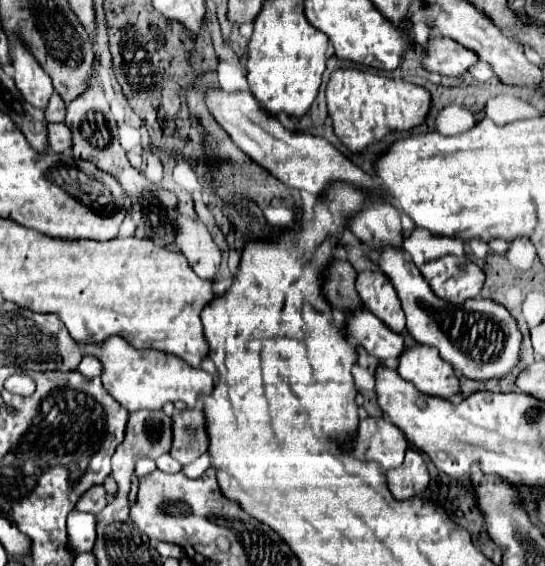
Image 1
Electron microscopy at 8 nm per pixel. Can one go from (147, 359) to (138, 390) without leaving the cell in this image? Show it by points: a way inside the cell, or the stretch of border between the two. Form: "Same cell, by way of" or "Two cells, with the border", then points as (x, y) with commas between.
Same cell, by way of (132, 387)

